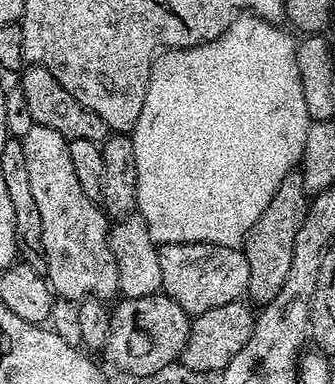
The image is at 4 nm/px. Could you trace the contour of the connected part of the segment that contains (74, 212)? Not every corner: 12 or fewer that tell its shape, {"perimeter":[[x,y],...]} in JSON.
{"perimeter":[[19,137],[62,300],[120,291],[110,220],[86,198],[68,140]]}

